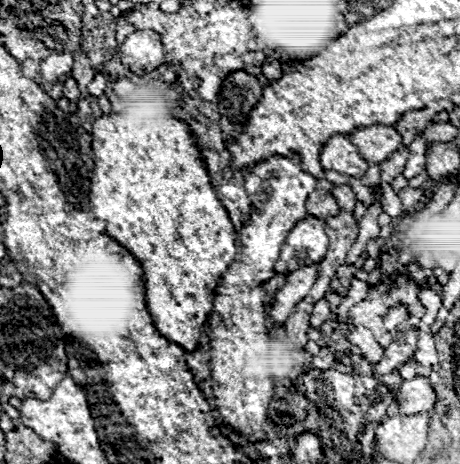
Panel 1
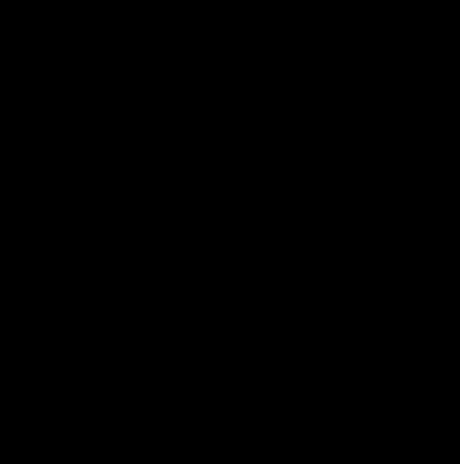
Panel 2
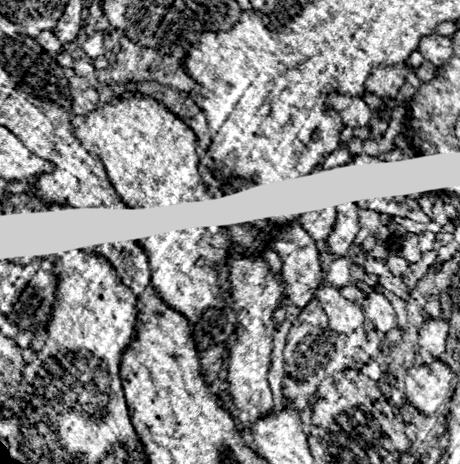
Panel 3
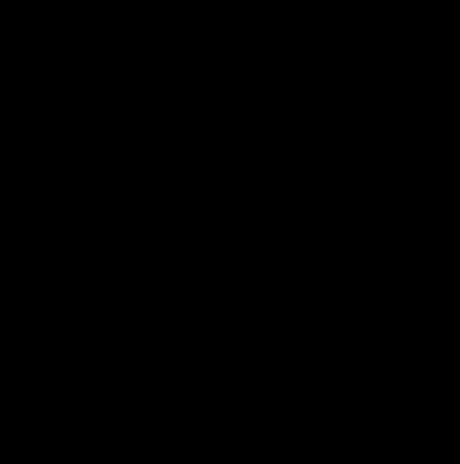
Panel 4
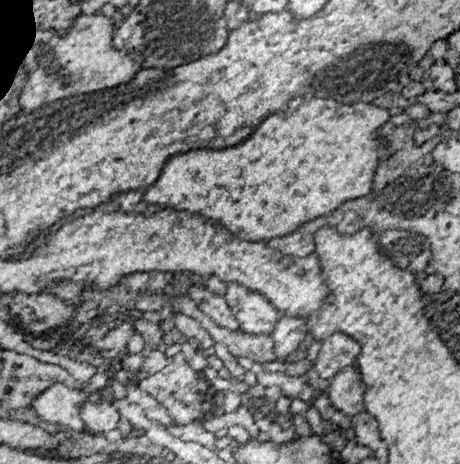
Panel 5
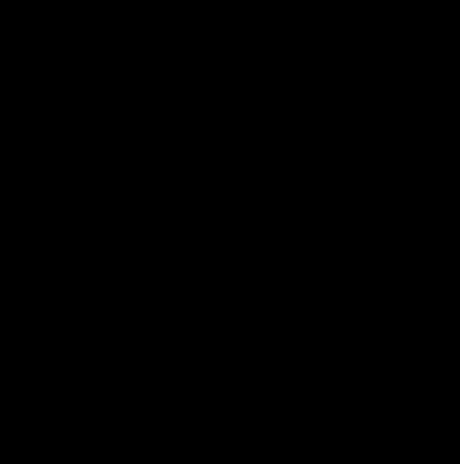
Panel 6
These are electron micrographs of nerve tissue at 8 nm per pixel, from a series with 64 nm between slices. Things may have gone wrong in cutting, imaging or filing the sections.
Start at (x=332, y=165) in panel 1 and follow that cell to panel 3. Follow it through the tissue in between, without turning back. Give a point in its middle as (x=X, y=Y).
(x=355, y=112)

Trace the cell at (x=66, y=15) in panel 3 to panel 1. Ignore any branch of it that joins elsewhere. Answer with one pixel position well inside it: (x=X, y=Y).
(x=57, y=66)

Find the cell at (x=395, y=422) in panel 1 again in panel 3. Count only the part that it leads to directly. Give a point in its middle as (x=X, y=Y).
(x=426, y=388)

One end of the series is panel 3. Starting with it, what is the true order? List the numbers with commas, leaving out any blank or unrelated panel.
3, 5, 1

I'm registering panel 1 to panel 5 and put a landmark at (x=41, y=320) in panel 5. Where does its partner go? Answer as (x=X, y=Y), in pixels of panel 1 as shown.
(x=324, y=452)

